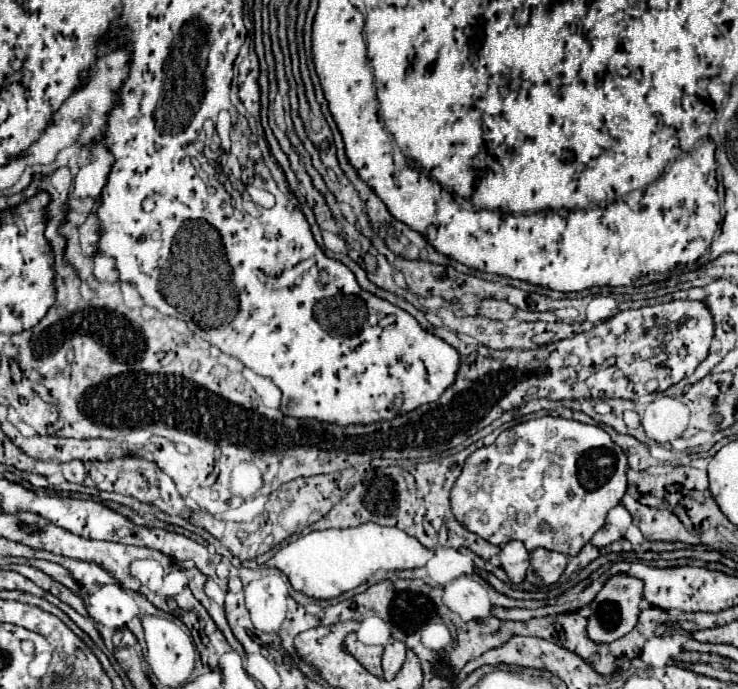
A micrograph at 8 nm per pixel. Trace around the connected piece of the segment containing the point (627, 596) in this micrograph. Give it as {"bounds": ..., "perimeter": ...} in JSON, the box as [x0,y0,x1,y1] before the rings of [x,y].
{"bounds":[587,575,643,643],"perimeter":[[[615,575],[611,577],[605,587],[599,591],[595,601],[591,603],[591,617],[587,625],[587,635],[595,643],[611,643],[615,639],[621,639],[627,635],[635,625],[639,617],[639,601],[643,599],[643,581],[627,575]]]}

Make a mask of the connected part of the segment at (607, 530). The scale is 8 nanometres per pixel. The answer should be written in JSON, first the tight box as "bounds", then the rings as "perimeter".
{"bounds":[591,505,631,547],"perimeter":[[[617,505],[617,507],[613,507],[609,513],[607,513],[607,521],[605,521],[605,525],[603,525],[603,529],[599,529],[595,535],[593,535],[593,539],[591,539],[591,543],[595,545],[595,547],[607,547],[607,545],[611,545],[613,541],[619,541],[619,539],[623,539],[623,535],[625,535],[625,531],[627,531],[627,527],[631,525],[631,515],[629,515],[629,511],[623,507],[623,505]]]}

